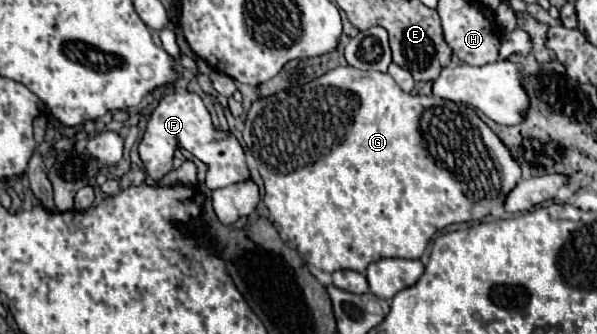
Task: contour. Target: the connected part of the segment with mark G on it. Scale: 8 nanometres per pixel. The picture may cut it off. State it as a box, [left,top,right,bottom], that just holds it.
[243,66,521,272]

